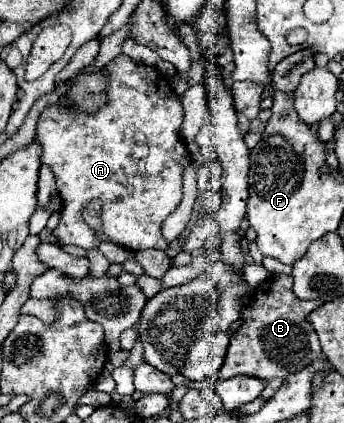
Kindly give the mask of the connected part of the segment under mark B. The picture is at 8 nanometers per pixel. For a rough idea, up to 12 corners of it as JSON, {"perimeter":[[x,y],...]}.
{"perimeter":[[291,276],[253,290],[219,378],[285,380],[323,356]]}

